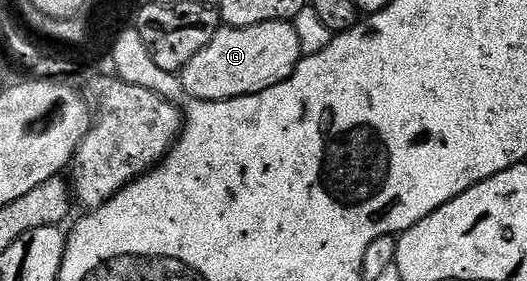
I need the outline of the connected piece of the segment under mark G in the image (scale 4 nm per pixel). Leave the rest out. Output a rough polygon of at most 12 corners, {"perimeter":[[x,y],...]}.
{"perimeter":[[292,22],[222,26],[179,73],[189,99],[258,95],[302,58]]}

